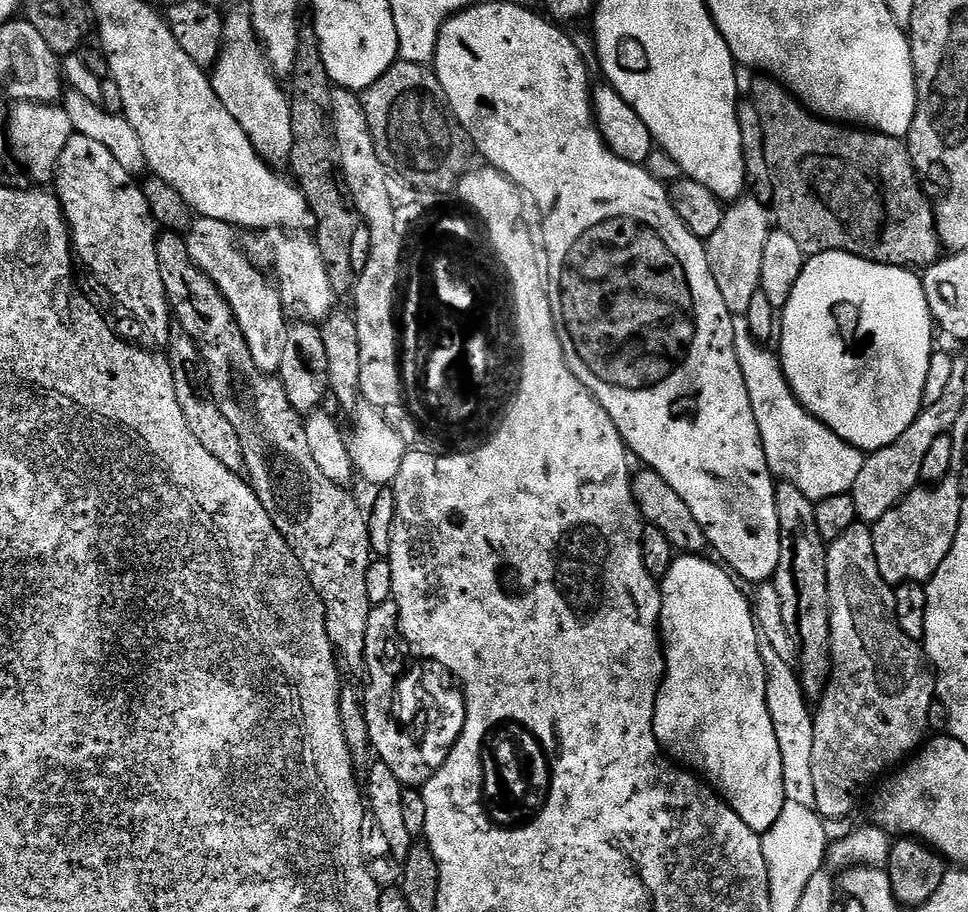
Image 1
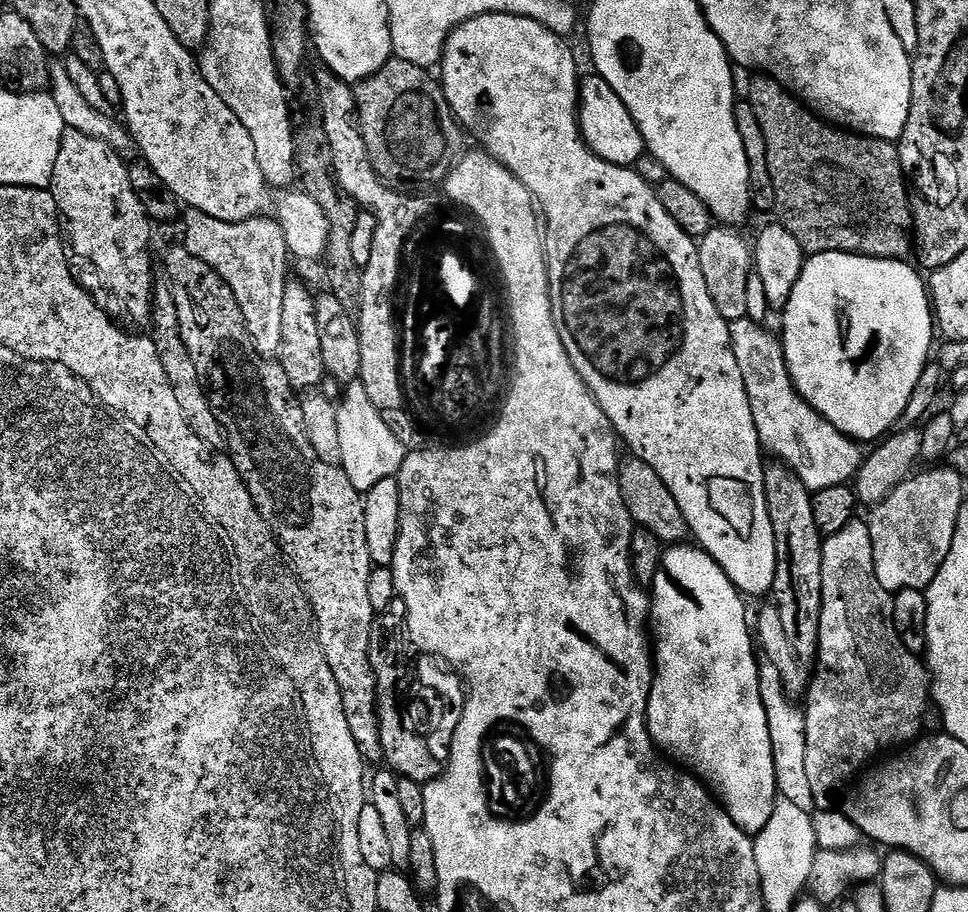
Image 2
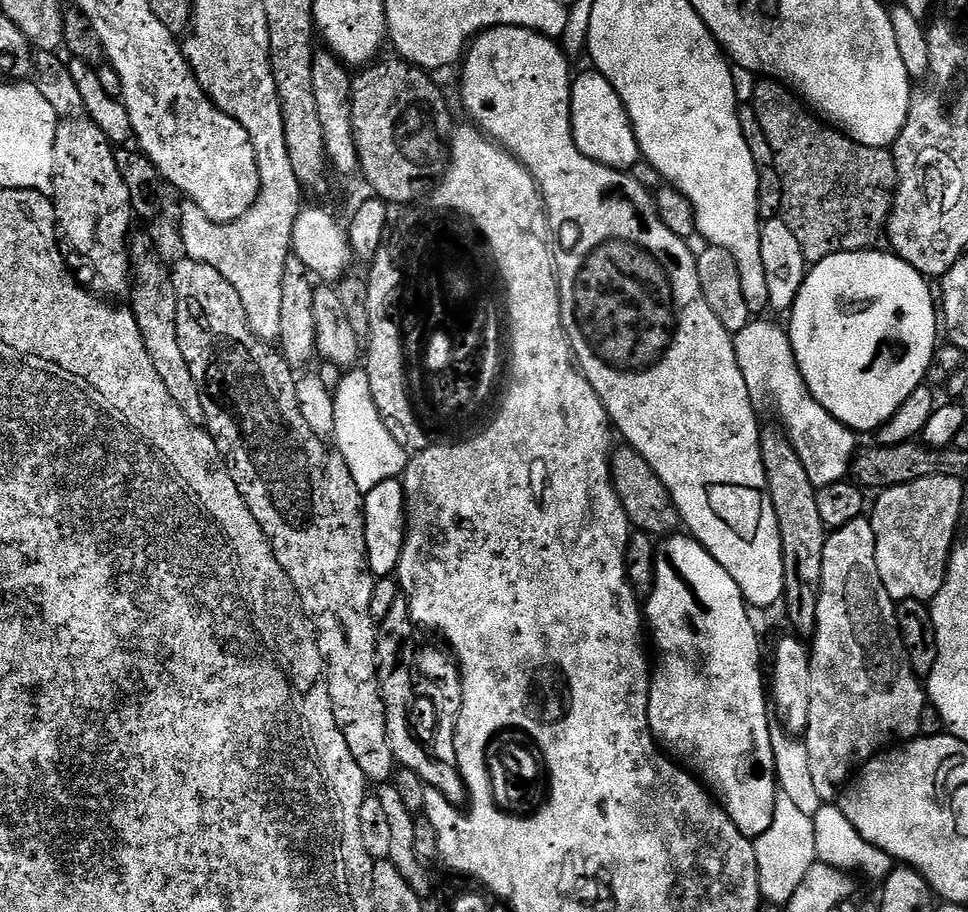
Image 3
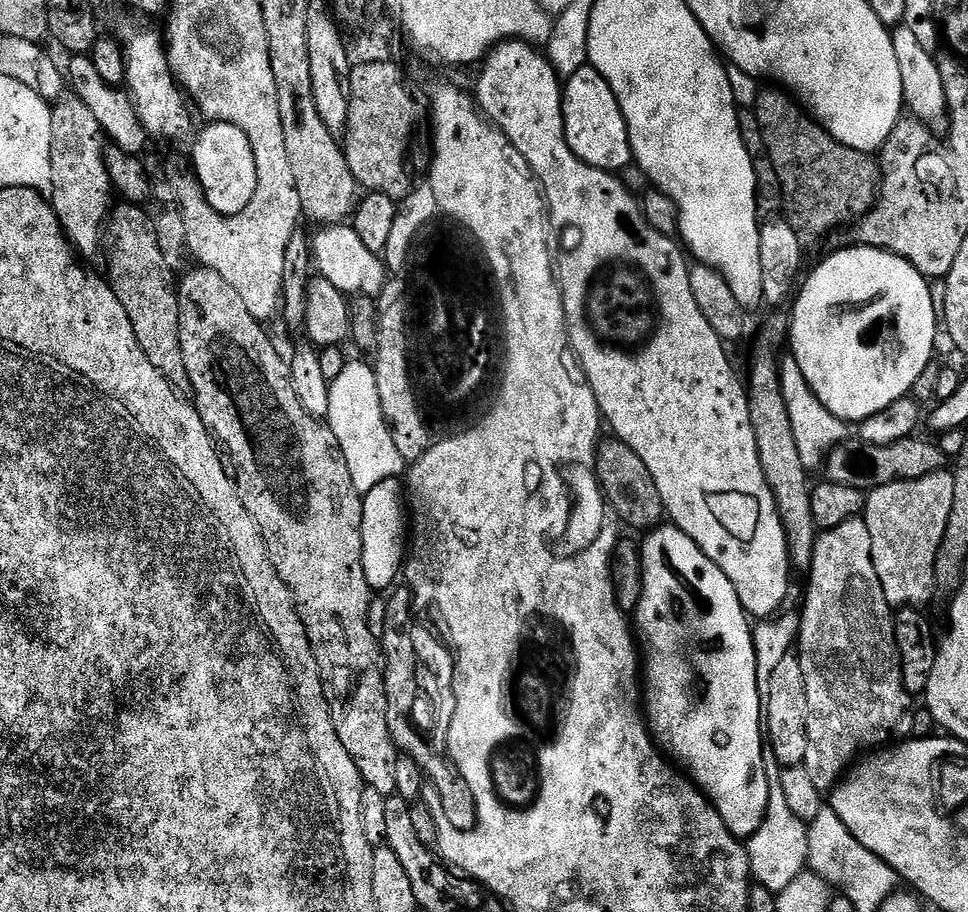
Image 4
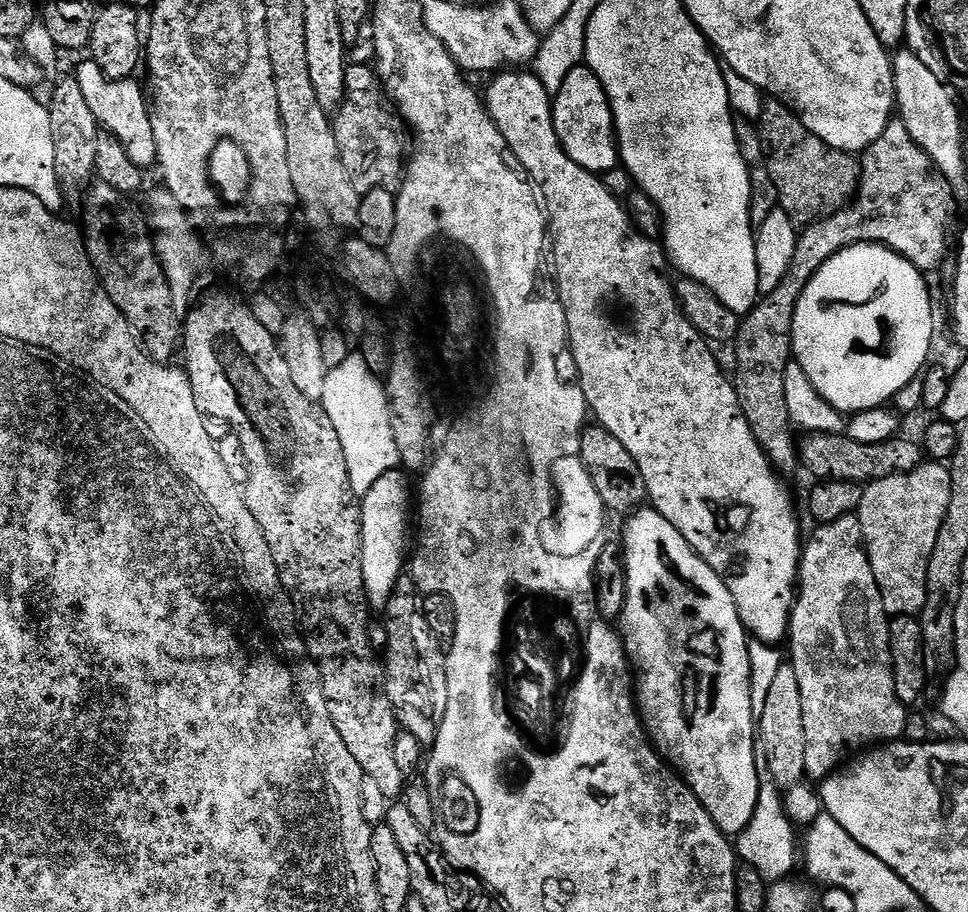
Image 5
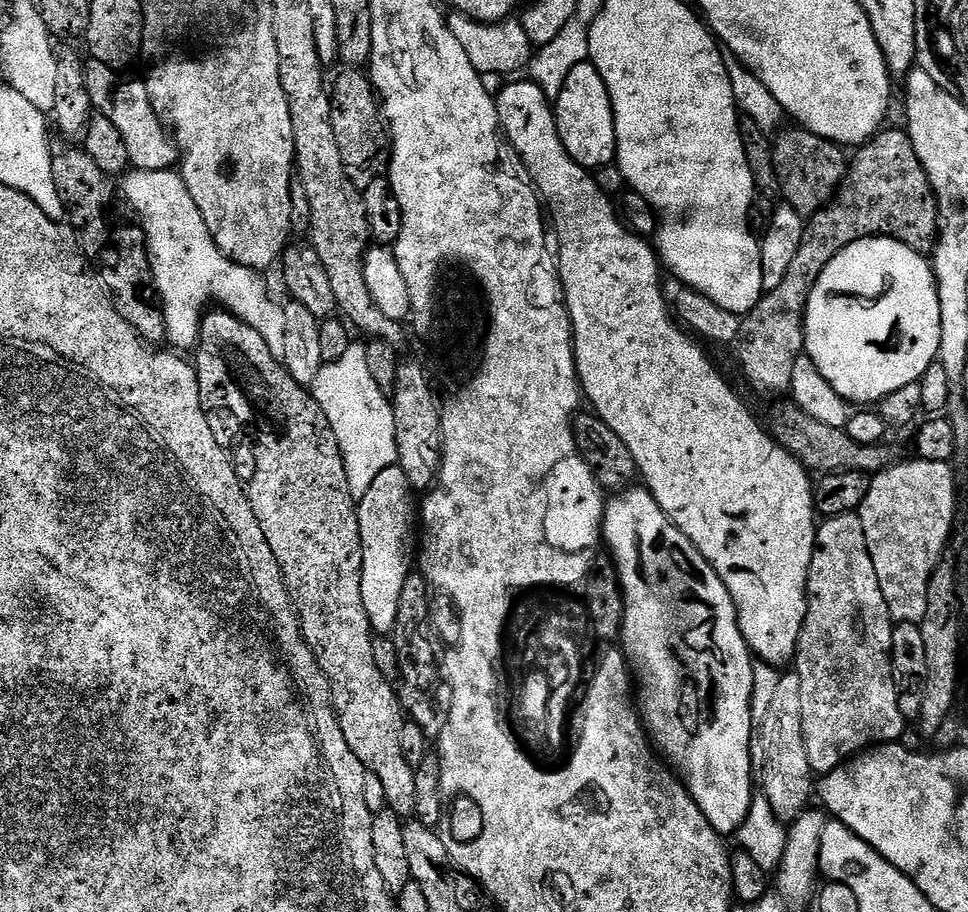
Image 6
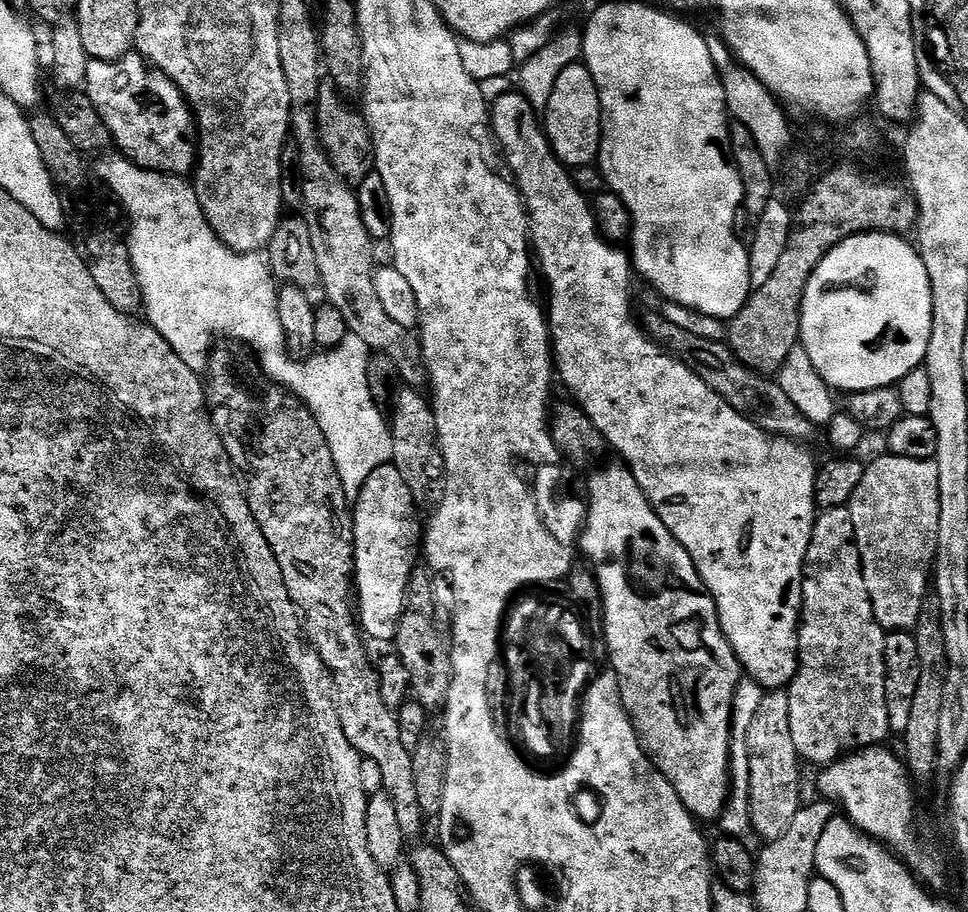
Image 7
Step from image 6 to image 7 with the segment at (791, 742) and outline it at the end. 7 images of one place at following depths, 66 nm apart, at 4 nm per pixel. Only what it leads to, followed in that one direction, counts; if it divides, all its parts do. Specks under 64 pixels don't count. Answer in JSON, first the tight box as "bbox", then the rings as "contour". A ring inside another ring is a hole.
{"bbox":[748,690,802,841],"contour":[[[772,690],[764,697],[748,734],[750,764],[751,814],[757,829],[764,831],[765,841],[786,834],[802,806],[800,800],[800,752],[794,746],[790,724],[791,702],[784,690]]]}

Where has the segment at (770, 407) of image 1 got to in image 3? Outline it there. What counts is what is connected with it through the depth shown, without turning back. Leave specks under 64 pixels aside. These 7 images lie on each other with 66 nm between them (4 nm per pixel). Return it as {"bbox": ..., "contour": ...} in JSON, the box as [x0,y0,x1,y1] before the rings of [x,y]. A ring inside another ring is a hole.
{"bbox":[733,319,858,490],"contour":[[[753,319],[746,325],[741,332],[733,335],[734,350],[738,358],[738,366],[742,370],[742,378],[746,378],[746,386],[752,392],[753,397],[769,396],[772,404],[776,407],[776,412],[780,415],[779,423],[788,434],[798,458],[802,460],[802,466],[806,466],[806,474],[810,474],[810,482],[817,490],[830,486],[831,484],[841,483],[849,475],[852,458],[858,451],[857,433],[851,428],[838,422],[827,412],[823,406],[816,401],[810,394],[806,382],[800,373],[800,367],[796,361],[796,355],[792,352],[792,342],[788,338],[787,331],[776,324],[763,324],[763,319]]]}

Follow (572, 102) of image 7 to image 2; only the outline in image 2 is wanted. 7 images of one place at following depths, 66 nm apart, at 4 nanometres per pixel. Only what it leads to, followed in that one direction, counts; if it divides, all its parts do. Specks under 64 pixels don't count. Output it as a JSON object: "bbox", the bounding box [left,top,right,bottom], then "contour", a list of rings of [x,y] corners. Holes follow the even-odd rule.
{"bbox":[580,74,645,168],"contour":[[[595,74],[585,75],[580,82],[580,135],[588,144],[595,156],[611,164],[623,168],[631,168],[638,162],[638,158],[645,155],[644,139],[640,127],[630,118],[630,110],[626,110],[626,102],[614,94],[610,82],[606,82]]]}

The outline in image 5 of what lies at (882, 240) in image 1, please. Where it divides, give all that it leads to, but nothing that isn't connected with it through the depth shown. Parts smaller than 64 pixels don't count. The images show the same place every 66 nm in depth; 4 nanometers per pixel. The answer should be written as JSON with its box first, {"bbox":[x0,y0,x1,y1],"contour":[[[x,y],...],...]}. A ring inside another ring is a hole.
{"bbox":[762,102,862,226],"contour":[[[772,102],[762,113],[763,141],[770,179],[776,185],[779,207],[798,226],[816,224],[838,214],[856,199],[862,164],[853,153],[843,152],[815,136],[787,104]]]}

